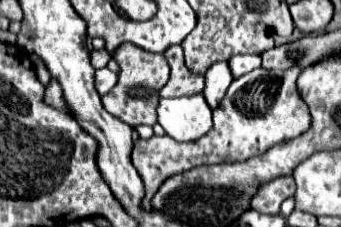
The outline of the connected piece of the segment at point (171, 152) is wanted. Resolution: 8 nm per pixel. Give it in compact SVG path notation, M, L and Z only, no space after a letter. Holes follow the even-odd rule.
M259 67L239 79L233 79L219 103L221 109L213 111L211 133L203 135L195 143L177 143L169 135L139 139L133 147L133 165L145 181L145 209L151 209L151 199L163 185L163 181L177 173L189 171L199 165L247 161L255 155L263 155L277 143L305 133L309 129L311 115L307 111L307 103L303 103L301 95L295 89L299 73L301 69L267 71ZM237 107L243 107L243 113Z

